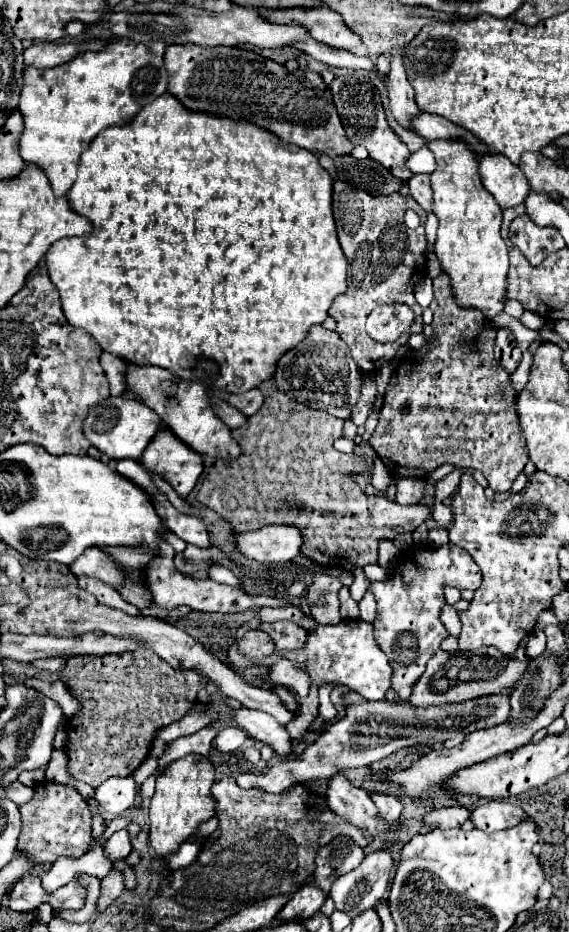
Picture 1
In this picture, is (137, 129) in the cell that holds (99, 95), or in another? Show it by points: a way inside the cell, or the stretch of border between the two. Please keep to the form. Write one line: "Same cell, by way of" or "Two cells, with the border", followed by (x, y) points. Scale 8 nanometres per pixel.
Two cells, with the border (76, 181), (81, 153), (87, 149), (91, 141), (103, 129), (131, 122), (146, 104), (160, 97), (164, 92), (168, 92)

